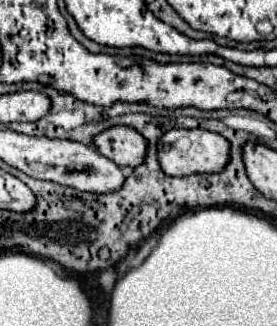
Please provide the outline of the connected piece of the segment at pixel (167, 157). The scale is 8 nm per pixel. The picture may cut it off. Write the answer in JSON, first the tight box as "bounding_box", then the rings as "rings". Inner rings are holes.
{"bounding_box":[159,129,229,175],"rings":[[[171,129],[159,139],[159,163],[167,175],[193,175],[193,173],[219,173],[229,163],[229,143],[223,135],[205,129]]]}

